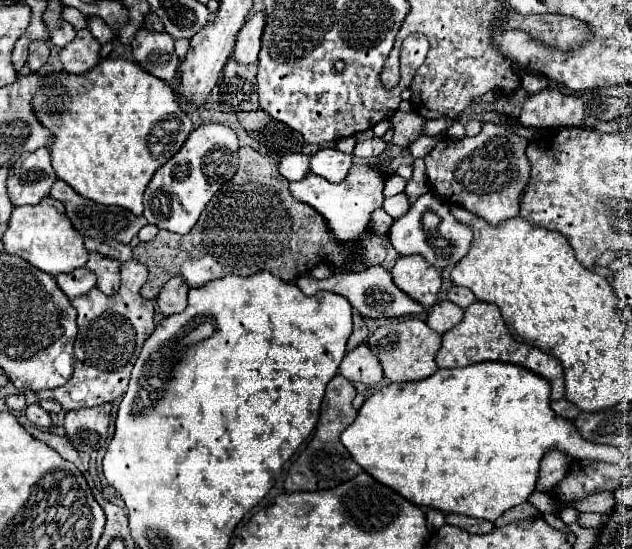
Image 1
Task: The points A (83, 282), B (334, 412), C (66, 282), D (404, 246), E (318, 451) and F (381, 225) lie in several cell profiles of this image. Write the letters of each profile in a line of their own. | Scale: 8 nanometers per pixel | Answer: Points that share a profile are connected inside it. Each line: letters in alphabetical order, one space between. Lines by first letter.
A C
B E
D
F

